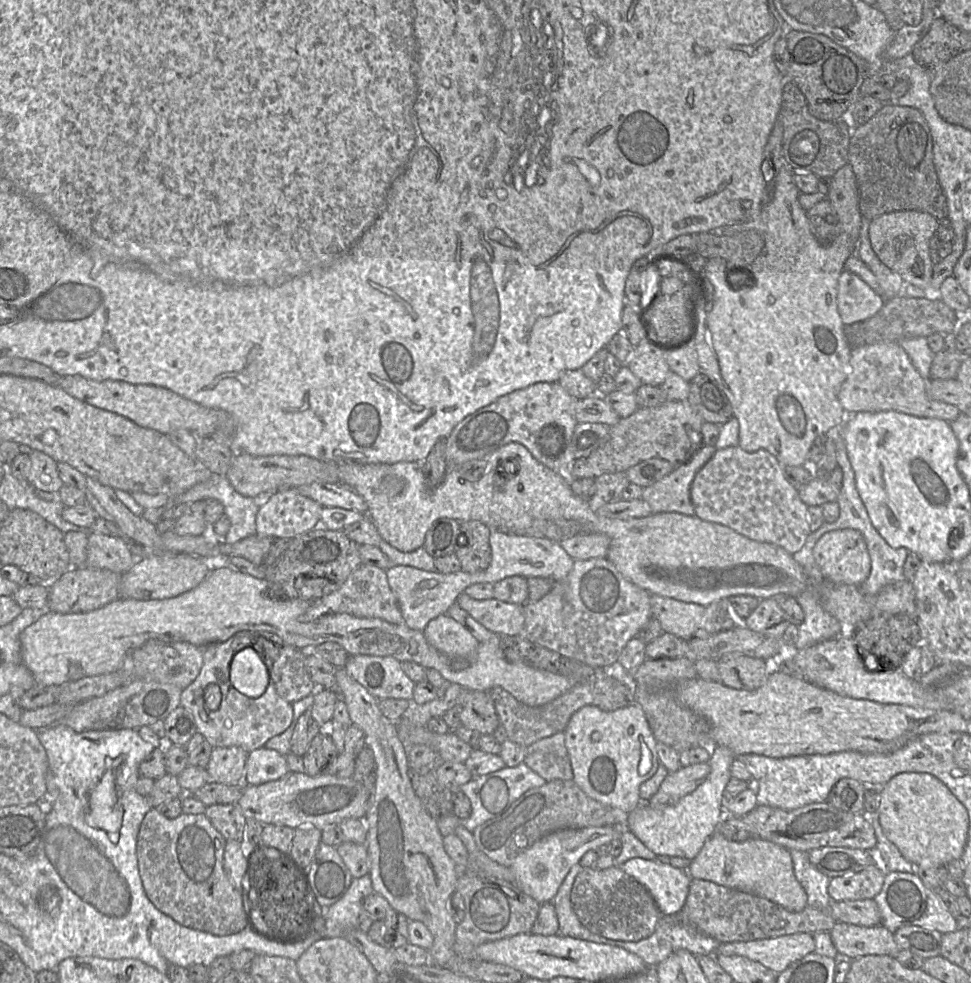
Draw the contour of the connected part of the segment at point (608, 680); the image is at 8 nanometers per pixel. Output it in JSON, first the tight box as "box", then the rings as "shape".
{"box":[487,635,635,747],"shape":[[[522,635],[503,637],[501,648],[509,662],[522,662],[539,670],[562,675],[571,684],[571,687],[556,699],[534,707],[519,702],[501,687],[493,687],[487,692],[494,703],[500,724],[506,729],[508,739],[516,744],[528,747],[540,739],[564,731],[572,715],[584,706],[593,705],[603,711],[615,711],[635,704],[633,673],[623,673],[619,668],[611,670],[588,666],[532,643]]]}

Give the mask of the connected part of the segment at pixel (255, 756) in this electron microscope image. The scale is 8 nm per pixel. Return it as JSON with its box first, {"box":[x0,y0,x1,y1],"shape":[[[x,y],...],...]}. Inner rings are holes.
{"box":[243,747,289,785],"shape":[[[262,747],[247,755],[243,783],[259,785],[283,778],[289,773],[286,756]]]}

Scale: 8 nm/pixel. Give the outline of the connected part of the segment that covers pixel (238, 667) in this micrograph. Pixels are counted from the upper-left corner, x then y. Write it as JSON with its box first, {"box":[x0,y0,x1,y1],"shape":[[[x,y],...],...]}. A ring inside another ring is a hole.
{"box":[230,647,269,698],"shape":[[[250,647],[238,651],[230,664],[230,681],[242,694],[256,698],[261,696],[269,683],[266,665]]]}

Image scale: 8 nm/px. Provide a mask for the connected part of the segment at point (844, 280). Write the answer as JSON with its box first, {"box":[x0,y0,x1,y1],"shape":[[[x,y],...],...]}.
{"box":[837,270,885,325],"shape":[[[842,270],[838,278],[837,309],[844,325],[872,317],[885,301],[859,276]]]}

